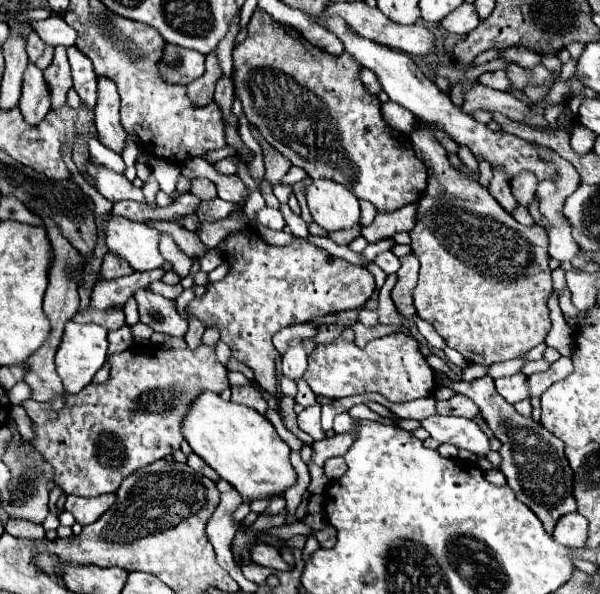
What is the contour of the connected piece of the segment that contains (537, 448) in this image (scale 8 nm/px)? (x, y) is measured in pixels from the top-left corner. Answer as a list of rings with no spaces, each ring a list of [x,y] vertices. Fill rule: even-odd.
[[[480,377],[470,383],[458,381],[458,383],[450,383],[450,387],[458,393],[464,393],[470,401],[478,405],[482,419],[504,447],[504,469],[500,463],[500,471],[506,475],[508,487],[516,493],[516,497],[522,503],[526,503],[536,513],[544,529],[552,533],[552,527],[562,515],[576,511],[576,501],[572,495],[574,473],[568,467],[568,459],[564,455],[564,443],[556,435],[546,431],[540,423],[536,423],[532,417],[522,417],[496,391],[494,381],[490,377]]]

